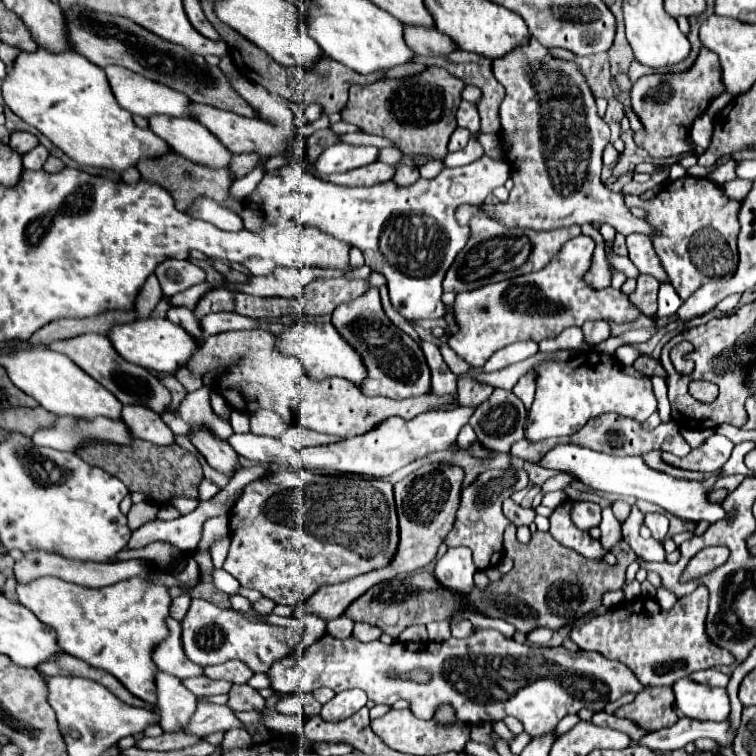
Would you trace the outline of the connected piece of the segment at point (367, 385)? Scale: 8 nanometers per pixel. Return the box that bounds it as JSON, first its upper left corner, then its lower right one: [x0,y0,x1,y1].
[331,288,431,400]

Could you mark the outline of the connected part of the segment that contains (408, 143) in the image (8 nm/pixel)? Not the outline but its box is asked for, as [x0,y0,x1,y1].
[341,66,463,160]

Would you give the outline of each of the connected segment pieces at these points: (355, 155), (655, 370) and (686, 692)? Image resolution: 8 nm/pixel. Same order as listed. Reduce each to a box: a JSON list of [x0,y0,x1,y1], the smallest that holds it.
[[313,144,379,174],[633,356,665,378],[673,678,731,722]]

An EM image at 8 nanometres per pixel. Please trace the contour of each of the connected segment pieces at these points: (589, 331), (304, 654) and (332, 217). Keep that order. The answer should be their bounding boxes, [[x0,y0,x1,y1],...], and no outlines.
[[583,320,611,344],[267,630,643,736],[257,156,509,320]]

